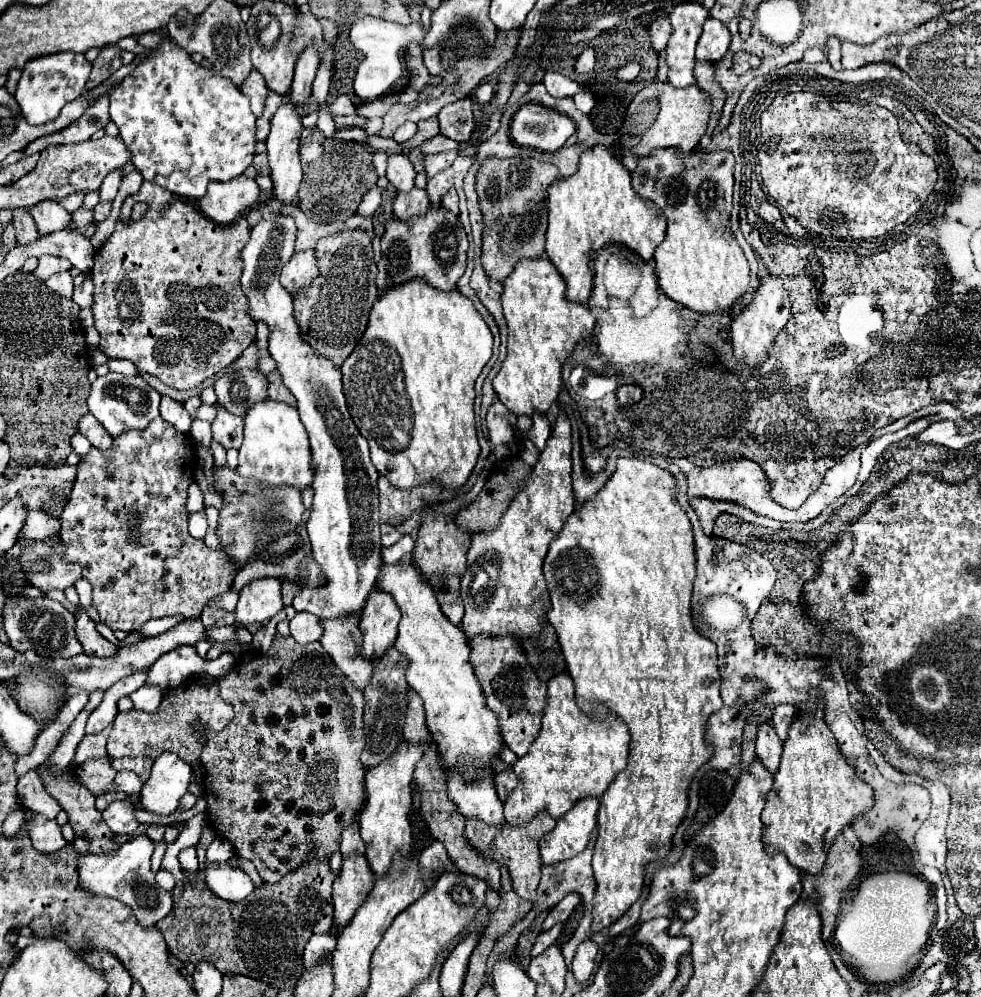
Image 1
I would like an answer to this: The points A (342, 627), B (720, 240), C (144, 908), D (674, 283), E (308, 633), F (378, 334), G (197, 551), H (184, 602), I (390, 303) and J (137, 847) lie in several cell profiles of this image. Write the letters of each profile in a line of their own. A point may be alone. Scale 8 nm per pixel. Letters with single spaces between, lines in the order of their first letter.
A
B D
C J
E
F I
G H

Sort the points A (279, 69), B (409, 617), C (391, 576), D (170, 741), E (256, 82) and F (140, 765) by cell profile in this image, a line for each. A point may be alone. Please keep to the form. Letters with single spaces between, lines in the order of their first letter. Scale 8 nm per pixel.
A
B C
D
E
F

